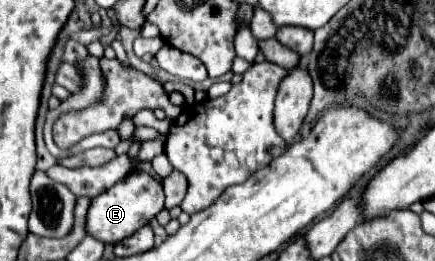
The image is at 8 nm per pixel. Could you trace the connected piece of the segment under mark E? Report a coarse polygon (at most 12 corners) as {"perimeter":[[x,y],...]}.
{"perimeter":[[135,170],[91,200],[87,234],[117,244],[157,216],[161,182]]}

